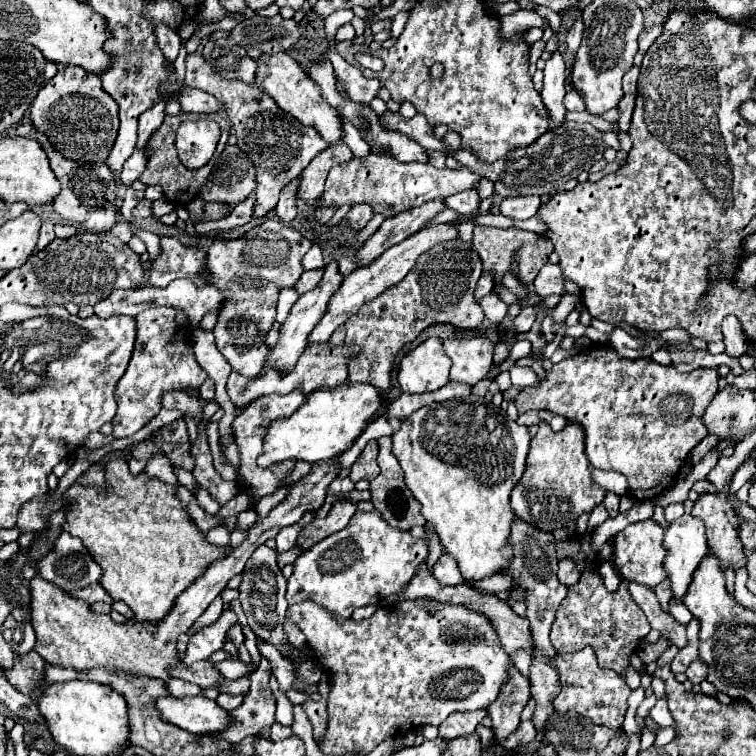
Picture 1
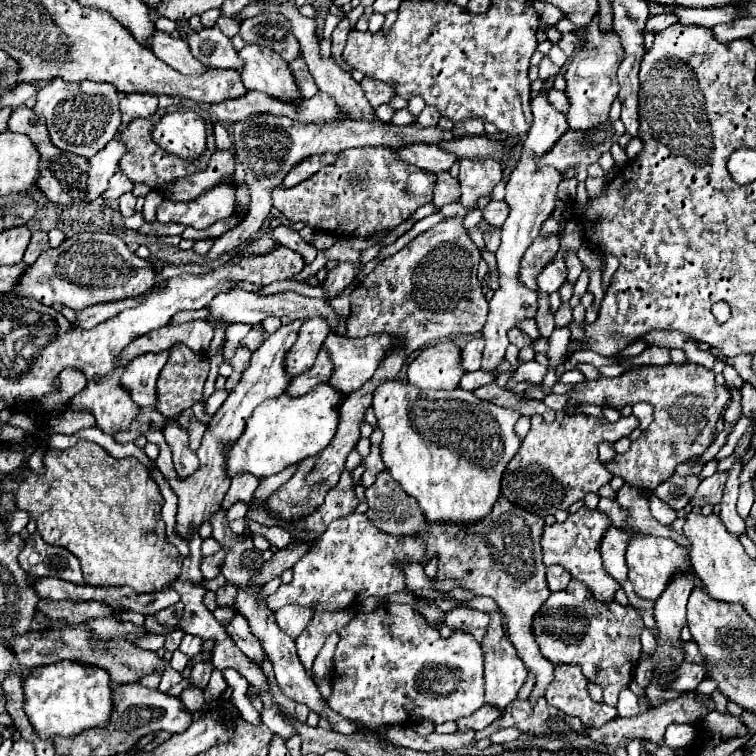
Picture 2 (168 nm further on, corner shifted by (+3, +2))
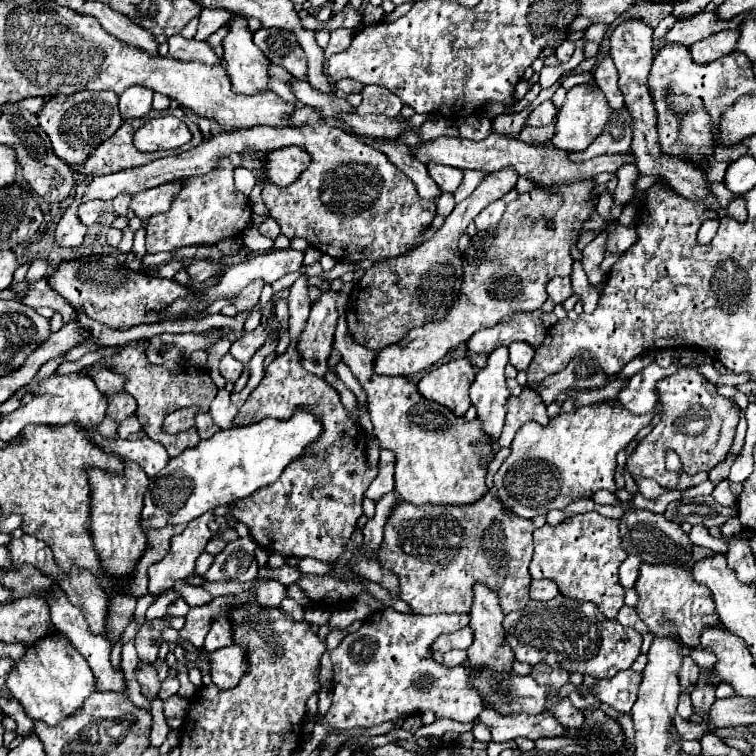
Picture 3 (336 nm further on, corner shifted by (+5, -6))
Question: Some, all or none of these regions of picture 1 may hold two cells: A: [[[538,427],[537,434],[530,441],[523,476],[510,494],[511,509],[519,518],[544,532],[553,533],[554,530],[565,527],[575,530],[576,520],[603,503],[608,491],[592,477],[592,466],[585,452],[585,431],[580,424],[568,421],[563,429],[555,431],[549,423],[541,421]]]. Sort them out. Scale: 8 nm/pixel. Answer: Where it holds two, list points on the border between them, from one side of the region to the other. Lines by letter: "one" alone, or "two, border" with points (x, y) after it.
A: one

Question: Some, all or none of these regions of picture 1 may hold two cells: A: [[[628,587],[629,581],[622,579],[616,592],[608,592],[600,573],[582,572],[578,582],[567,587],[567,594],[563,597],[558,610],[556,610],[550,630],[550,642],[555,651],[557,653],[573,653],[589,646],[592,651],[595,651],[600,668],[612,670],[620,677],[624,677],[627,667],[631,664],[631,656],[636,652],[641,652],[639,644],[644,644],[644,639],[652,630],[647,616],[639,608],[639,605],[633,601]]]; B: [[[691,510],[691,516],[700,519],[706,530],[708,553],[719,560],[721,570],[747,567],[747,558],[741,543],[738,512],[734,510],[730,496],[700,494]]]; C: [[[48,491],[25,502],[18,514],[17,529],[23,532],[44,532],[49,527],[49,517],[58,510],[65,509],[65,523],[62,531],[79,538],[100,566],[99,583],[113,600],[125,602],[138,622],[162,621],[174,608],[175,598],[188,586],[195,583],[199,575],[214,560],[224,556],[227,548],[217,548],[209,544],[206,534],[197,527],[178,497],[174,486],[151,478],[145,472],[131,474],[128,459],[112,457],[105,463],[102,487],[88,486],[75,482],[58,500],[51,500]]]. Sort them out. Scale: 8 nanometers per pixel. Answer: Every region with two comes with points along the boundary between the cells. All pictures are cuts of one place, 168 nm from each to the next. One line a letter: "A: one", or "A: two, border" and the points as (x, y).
A: one
B: one
C: one

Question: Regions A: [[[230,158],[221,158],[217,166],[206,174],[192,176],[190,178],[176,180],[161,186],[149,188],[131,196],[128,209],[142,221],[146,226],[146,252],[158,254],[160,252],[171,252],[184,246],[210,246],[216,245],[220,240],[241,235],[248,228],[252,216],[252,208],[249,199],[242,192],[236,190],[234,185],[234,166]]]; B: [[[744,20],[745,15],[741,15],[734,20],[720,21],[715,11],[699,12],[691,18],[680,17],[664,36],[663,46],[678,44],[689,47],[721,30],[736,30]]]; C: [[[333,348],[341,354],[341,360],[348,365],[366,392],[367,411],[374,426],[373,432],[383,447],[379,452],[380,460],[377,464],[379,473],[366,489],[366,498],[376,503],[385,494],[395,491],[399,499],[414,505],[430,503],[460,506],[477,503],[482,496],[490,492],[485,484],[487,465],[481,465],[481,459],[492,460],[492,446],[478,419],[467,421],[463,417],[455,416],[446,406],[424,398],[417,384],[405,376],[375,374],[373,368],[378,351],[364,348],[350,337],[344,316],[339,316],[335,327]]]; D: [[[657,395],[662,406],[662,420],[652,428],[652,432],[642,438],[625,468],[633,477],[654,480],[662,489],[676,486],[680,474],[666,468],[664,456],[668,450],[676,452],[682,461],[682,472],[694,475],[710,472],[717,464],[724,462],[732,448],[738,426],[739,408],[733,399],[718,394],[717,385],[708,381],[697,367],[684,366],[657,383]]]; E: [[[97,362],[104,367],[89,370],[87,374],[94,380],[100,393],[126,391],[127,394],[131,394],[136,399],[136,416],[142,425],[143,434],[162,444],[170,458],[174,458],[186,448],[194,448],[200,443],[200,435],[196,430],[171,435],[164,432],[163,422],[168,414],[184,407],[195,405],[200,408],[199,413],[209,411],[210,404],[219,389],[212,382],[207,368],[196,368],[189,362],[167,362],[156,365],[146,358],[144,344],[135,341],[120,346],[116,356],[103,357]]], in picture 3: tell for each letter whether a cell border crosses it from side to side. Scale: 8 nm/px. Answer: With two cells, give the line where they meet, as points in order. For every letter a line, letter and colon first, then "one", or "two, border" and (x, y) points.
A: two, border (180, 181), (177, 194), (172, 199), (169, 207), (165, 211), (153, 213), (144, 221)
B: one
C: two, border (383, 448), (387, 448), (394, 455), (395, 490)
D: one
E: two, border (104, 368), (116, 371), (124, 377), (124, 390)

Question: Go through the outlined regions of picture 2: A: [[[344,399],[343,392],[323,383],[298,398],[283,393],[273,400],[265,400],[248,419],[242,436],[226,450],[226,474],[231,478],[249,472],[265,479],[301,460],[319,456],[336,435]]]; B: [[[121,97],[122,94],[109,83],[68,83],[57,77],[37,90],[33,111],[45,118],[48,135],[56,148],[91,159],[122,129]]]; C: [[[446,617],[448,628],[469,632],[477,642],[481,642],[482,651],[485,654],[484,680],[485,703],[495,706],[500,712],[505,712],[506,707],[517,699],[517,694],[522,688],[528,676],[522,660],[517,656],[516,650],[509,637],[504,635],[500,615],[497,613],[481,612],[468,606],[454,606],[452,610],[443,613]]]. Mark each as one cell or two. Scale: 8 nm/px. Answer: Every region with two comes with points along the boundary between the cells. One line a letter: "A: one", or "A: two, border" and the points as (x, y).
A: one
B: one
C: two, border (491, 613), (487, 632), (481, 641)

